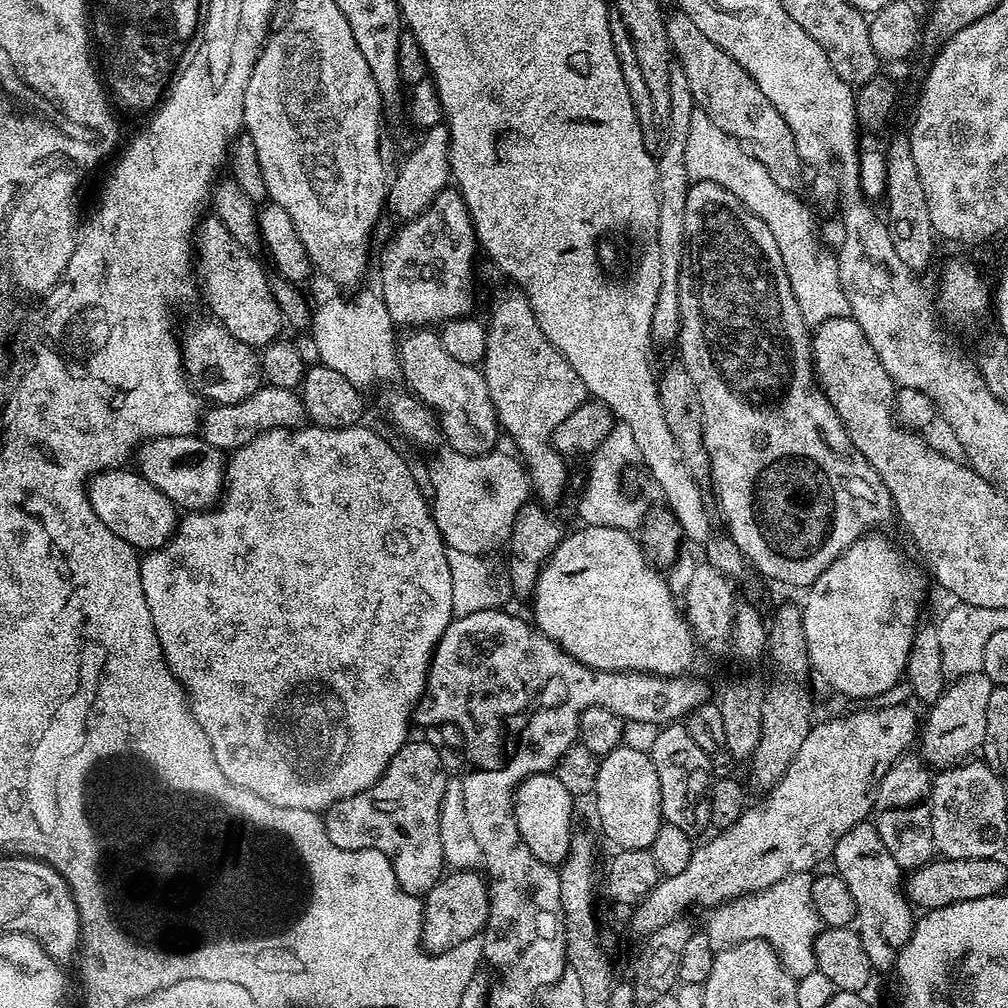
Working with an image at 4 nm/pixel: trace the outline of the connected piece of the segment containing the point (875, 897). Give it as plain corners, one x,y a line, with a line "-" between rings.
868,822
854,826
854,830
842,834
831,859
836,860
835,875
844,879
854,897
854,927
862,938
866,958
870,958
877,973
891,973
898,954
912,937
914,927
914,908
908,902
906,888
902,883
902,869
898,862
894,862
894,858
890,858
890,850
886,850
882,838
878,838
876,827

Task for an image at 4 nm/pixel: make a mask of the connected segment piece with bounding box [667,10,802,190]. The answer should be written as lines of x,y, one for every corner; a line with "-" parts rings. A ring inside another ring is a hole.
679,10
667,17
668,37
672,43
672,54
675,63
686,70
686,82
690,82
690,94
694,94
696,107
712,119
718,126
734,139
751,146
750,151
762,166
778,182
778,186
789,190
799,189
800,167
802,161
798,154
798,146
794,146
794,134
790,134
790,126
786,126
786,118
778,114
774,102
758,90
754,78
724,48
714,46
694,22

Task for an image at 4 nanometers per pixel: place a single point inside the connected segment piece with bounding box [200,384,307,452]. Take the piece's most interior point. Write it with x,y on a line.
228,427

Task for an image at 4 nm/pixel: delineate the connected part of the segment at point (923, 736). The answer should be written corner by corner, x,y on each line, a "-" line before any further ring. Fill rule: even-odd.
984,672
970,673
953,679
929,707
928,718
920,730
920,756
925,763
938,770
963,763
982,747
986,730
986,707
993,689

